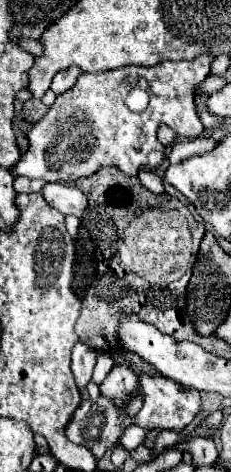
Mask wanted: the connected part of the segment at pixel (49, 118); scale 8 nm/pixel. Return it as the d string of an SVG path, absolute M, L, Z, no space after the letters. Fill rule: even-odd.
M204 53L194 57L192 61L164 61L154 67L120 67L116 71L104 71L104 73L82 73L72 89L58 95L48 113L32 125L28 133L30 147L16 163L16 175L24 175L30 179L44 179L44 181L58 181L58 183L70 183L82 177L94 175L98 169L106 165L116 165L126 175L138 175L144 167L156 169L162 165L166 157L166 147L158 141L156 131L160 123L164 121L170 125L180 139L194 139L200 137L204 131L204 125L198 119L196 113L196 87L210 75L210 63L212 55ZM126 77L142 77L150 83L148 90L149 103L142 113L134 113L126 107L127 93L122 93L122 85Z

